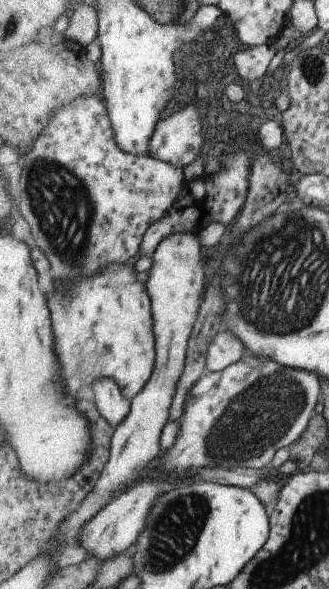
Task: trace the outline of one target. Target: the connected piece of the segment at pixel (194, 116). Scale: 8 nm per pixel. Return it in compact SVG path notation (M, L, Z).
M191 103L159 121L148 156L180 168L194 163L202 147L202 117L198 107Z

